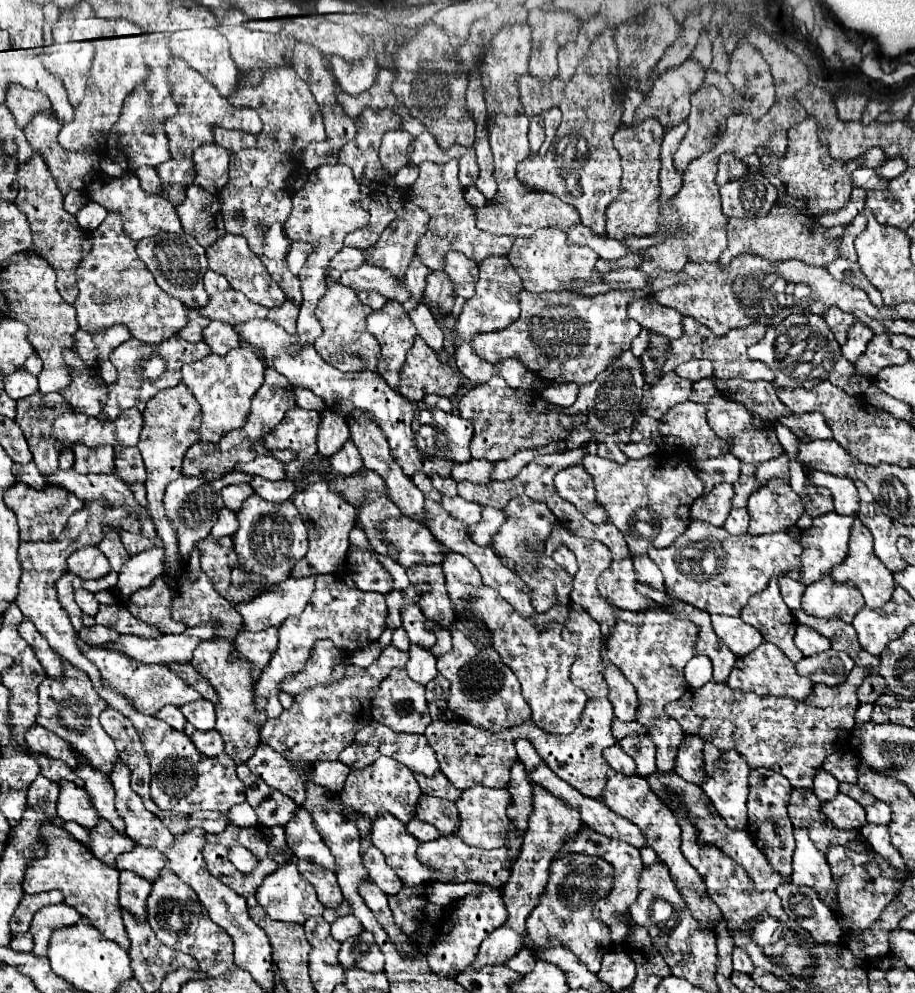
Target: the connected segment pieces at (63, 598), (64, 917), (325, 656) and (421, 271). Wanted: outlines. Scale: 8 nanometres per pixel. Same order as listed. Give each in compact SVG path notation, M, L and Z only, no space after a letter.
M65 573L59 581L57 581L57 593L59 593L59 601L61 605L65 607L65 611L69 613L71 617L71 623L73 627L79 631L83 627L83 621L81 621L81 609L77 609L77 603L73 599L73 591L75 589L81 589L83 587L83 581L77 577L77 575L71 575L71 573Z
M59 903L59 905L47 905L41 907L41 911L35 913L33 921L31 921L31 935L33 935L33 955L43 957L47 953L47 943L49 943L49 933L53 933L53 929L59 927L69 927L73 923L77 923L81 915L77 911L73 911L69 905Z
M321 639L313 645L305 667L293 677L285 677L277 687L289 695L297 695L301 689L309 689L313 685L329 685L341 679L345 663L347 659L343 649L335 647L329 639Z
M415 255L409 263L409 269L405 273L405 281L407 281L407 289L413 293L413 299L409 299L407 303L403 303L405 311L409 311L413 305L419 303L419 297L423 295L425 289L425 277L429 275L429 269L421 263L421 259Z

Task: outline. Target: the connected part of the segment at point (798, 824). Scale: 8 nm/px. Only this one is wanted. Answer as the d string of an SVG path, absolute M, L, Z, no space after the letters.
M793 789L789 801L789 819L795 829L807 829L809 839L825 855L833 845L843 845L859 853L871 851L871 845L861 837L859 831L843 831L827 821L827 817L821 813L821 801L817 801L813 791Z

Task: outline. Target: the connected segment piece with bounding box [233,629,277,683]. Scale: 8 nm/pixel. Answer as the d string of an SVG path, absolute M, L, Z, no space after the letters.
M265 629L257 633L239 633L235 637L235 653L239 659L253 663L253 683L259 681L259 675L269 665L273 653L277 651L277 629Z

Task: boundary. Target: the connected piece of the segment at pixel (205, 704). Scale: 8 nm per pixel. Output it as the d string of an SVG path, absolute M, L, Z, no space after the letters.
M199 699L199 701L191 701L187 705L181 705L179 709L185 715L185 719L199 731L209 731L215 727L215 707L211 701Z

